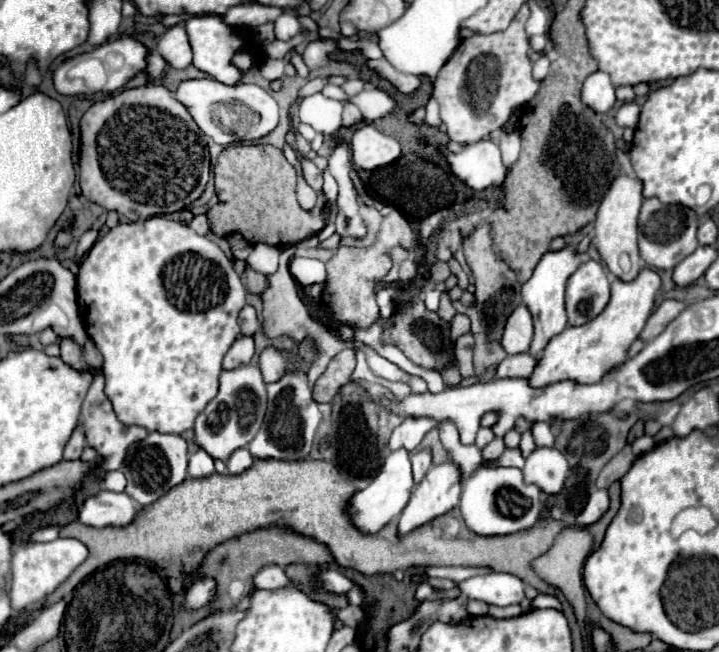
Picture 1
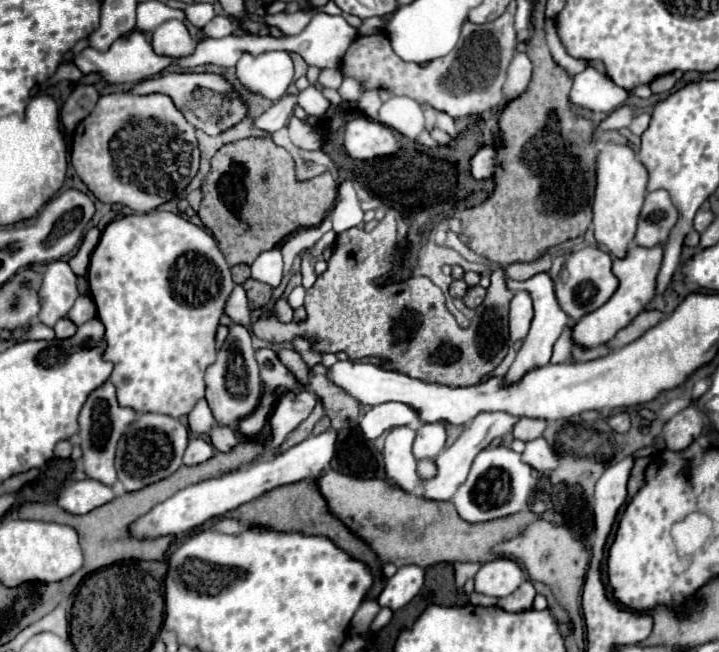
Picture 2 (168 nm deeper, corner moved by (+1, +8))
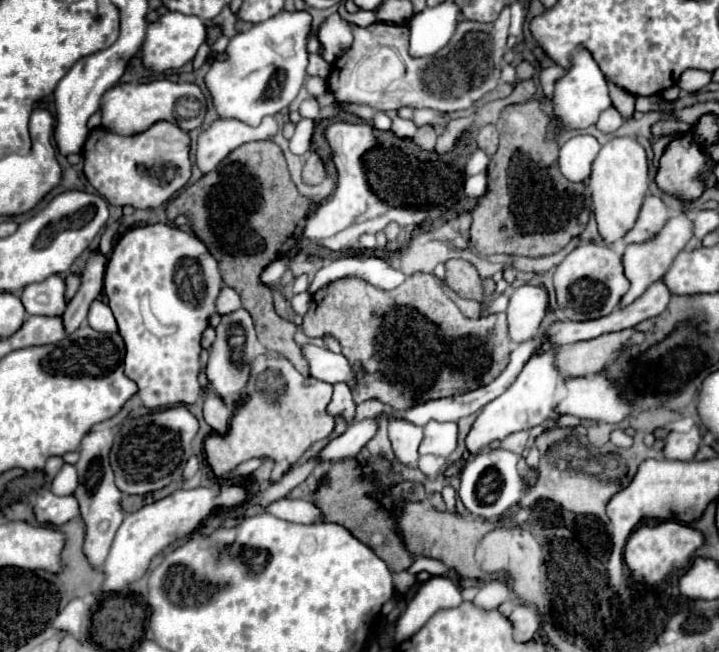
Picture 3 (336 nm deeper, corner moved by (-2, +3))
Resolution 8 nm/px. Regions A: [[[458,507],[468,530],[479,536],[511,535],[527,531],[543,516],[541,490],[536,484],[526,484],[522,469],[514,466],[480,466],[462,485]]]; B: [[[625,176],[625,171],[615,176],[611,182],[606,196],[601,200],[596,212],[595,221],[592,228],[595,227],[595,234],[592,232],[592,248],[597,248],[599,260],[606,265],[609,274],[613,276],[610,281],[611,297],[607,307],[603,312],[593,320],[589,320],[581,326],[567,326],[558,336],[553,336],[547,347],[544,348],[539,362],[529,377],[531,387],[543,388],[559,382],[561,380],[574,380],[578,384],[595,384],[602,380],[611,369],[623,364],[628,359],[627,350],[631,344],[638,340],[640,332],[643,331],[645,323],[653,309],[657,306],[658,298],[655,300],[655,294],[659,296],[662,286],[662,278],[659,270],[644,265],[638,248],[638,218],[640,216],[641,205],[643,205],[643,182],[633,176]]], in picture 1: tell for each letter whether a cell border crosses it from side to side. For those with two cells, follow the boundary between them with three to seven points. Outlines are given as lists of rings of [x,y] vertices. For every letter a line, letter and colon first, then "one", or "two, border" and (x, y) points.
A: one
B: two, border (644, 265), (637, 275), (628, 281), (624, 281), (616, 276), (613, 277)

